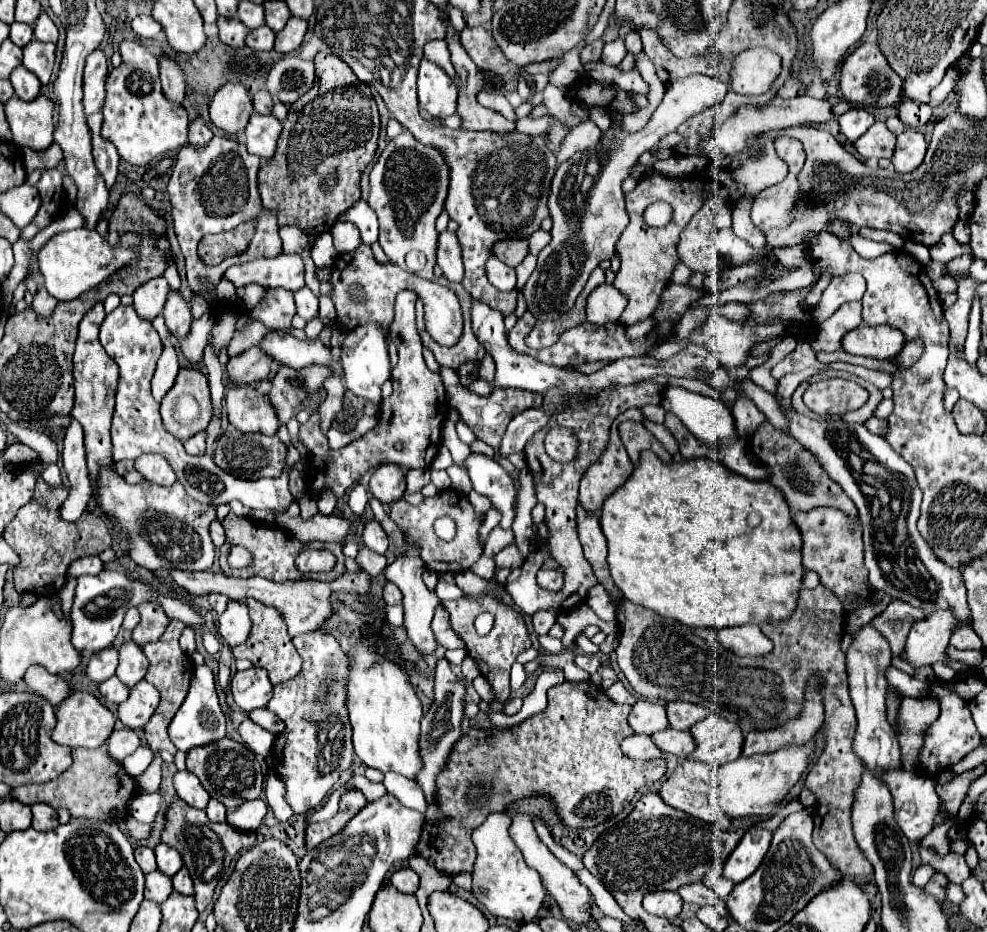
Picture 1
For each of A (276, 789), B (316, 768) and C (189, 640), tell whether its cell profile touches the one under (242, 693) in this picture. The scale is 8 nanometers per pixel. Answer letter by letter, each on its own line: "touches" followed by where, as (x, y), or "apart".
A: apart
B: touches (270, 698)
C: apart

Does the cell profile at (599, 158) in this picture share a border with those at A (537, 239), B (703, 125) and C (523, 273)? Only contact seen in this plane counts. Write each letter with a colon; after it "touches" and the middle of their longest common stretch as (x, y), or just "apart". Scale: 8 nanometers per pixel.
A: touches (546, 244)
B: touches (691, 116)
C: touches (531, 273)

